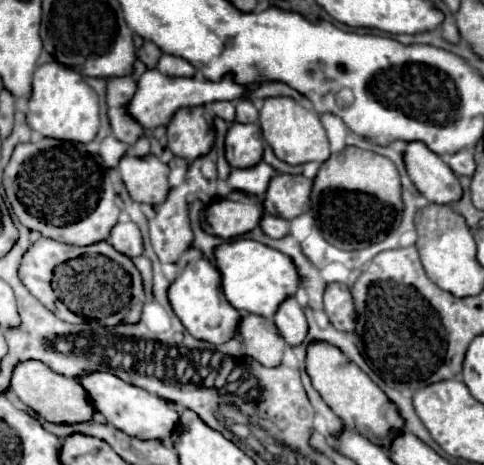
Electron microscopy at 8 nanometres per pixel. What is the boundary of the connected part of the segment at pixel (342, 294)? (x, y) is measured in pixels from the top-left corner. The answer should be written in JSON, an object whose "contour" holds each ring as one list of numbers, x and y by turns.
{"contour":[[330,283,326,287,324,311,338,331,354,331,354,301,348,285]]}

